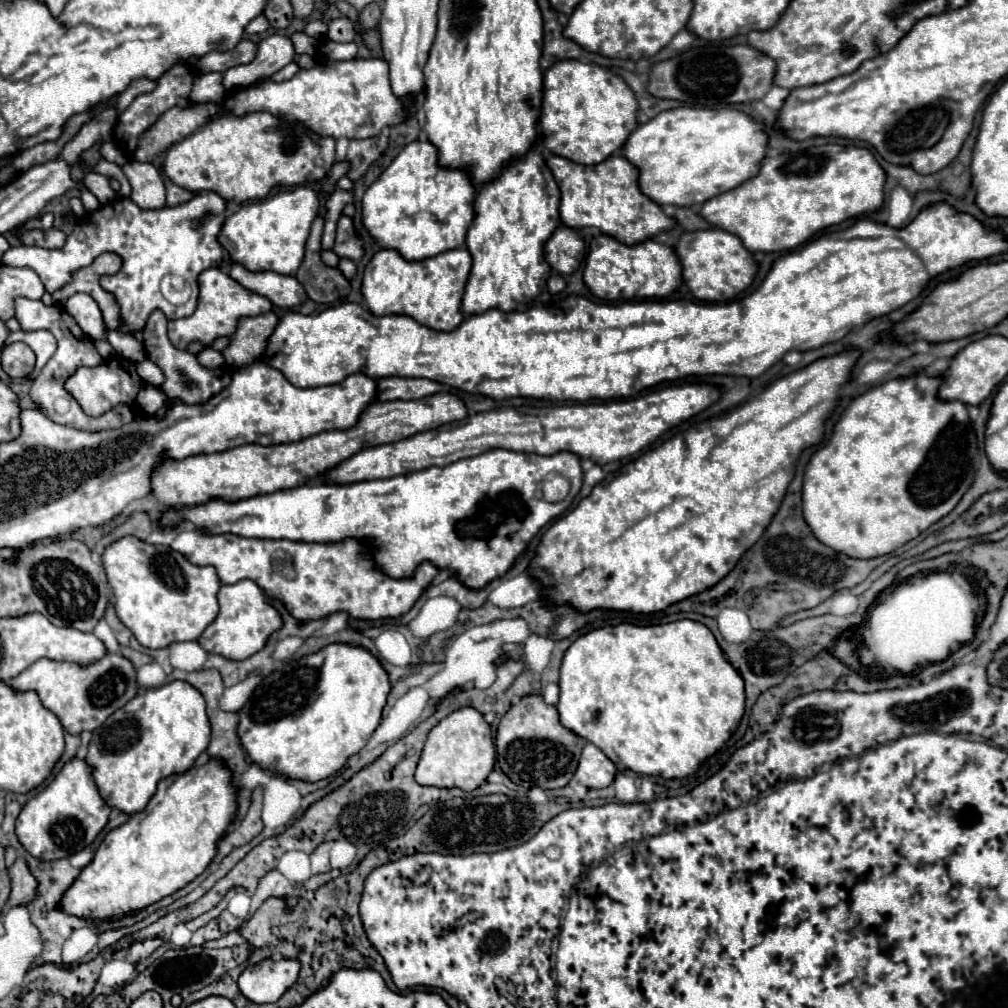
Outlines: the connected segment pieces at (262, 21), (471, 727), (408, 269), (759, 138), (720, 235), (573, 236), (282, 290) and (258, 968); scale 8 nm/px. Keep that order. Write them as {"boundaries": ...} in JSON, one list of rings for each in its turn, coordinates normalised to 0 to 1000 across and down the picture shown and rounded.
{"boundaries":[[[[258,14],[258,16],[254,16],[246,26],[244,26],[244,34],[262,34],[264,30],[266,30],[266,20],[262,18],[262,14]]],[[[466,700],[450,704],[440,714],[437,714],[425,728],[419,750],[413,760],[413,776],[419,780],[433,782],[474,782],[490,762],[492,742],[488,736],[488,724],[480,716],[478,708]]],[[[462,246],[442,248],[423,258],[403,258],[393,248],[375,248],[359,274],[359,292],[363,304],[373,313],[403,312],[429,327],[452,327],[458,321],[458,294],[464,270],[468,266],[468,254]]],[[[671,107],[635,123],[619,143],[621,157],[635,167],[635,188],[655,204],[696,204],[754,171],[764,133],[758,121],[730,107]]],[[[692,228],[679,230],[671,244],[671,252],[679,266],[679,280],[685,290],[700,300],[724,300],[736,292],[748,278],[752,266],[746,258],[746,252],[736,244],[734,236],[720,228]]],[[[554,224],[544,238],[542,252],[548,268],[563,274],[567,272],[579,256],[579,240],[565,224]]],[[[226,256],[226,274],[244,288],[250,288],[266,296],[272,304],[278,306],[296,306],[304,300],[304,290],[292,274],[280,274],[274,270],[248,270],[240,262]]],[[[266,950],[246,958],[236,970],[236,980],[252,996],[274,994],[294,974],[296,964],[298,954],[292,950],[280,950],[276,954]]]]}

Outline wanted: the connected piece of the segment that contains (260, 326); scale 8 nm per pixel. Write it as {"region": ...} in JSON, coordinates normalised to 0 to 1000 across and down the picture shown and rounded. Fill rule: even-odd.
{"region":[[[268,308],[266,312],[238,315],[236,327],[228,333],[228,343],[220,349],[226,363],[244,363],[260,355],[270,327],[274,327],[278,315]]]}

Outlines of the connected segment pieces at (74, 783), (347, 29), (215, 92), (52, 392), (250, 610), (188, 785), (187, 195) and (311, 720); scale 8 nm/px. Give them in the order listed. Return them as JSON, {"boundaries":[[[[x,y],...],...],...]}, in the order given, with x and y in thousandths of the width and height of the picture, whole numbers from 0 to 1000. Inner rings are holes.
{"boundaries":[[[[71,752],[50,778],[46,778],[24,798],[24,804],[16,813],[16,829],[32,849],[42,853],[69,851],[89,839],[99,823],[103,823],[109,810],[109,800],[97,788],[91,766],[93,764],[85,754]]],[[[333,18],[325,24],[325,38],[329,42],[349,42],[353,38],[353,26],[345,18]]],[[[206,71],[206,73],[198,73],[192,77],[190,83],[190,101],[214,101],[222,95],[222,87],[218,83],[220,73],[218,71]]],[[[16,296],[16,317],[20,319],[22,327],[48,327],[54,331],[56,339],[58,339],[58,347],[54,349],[54,353],[48,357],[48,361],[42,365],[40,373],[36,377],[32,377],[32,387],[30,393],[36,399],[36,403],[54,419],[58,421],[65,421],[65,423],[73,423],[73,425],[81,425],[81,427],[109,427],[109,425],[117,425],[125,419],[129,419],[131,415],[137,413],[137,409],[129,403],[115,403],[113,411],[101,411],[97,415],[89,415],[81,409],[81,405],[77,403],[77,399],[63,387],[63,377],[77,365],[77,363],[97,363],[101,361],[101,353],[97,351],[93,337],[87,335],[81,325],[77,323],[77,319],[71,315],[71,312],[67,312],[62,304],[52,302],[46,304],[42,298],[30,298],[30,296]]],[[[238,575],[228,581],[220,581],[216,587],[218,609],[198,631],[198,641],[208,649],[218,649],[226,655],[244,655],[258,647],[266,633],[280,623],[278,607],[264,595],[260,583],[250,575]]],[[[208,752],[204,758],[190,760],[183,768],[171,768],[159,774],[157,784],[149,792],[147,800],[141,806],[131,808],[125,817],[107,825],[103,835],[97,839],[93,853],[65,883],[62,891],[62,901],[81,911],[117,911],[129,903],[139,903],[151,895],[157,895],[159,891],[175,885],[177,881],[198,869],[214,849],[214,839],[236,806],[236,790],[234,782],[230,780],[230,770],[230,764],[226,764],[222,756],[214,756],[214,752]]],[[[163,177],[163,183],[165,183],[165,204],[177,204],[177,202],[181,202],[192,194],[190,190],[171,183],[167,177]]],[[[325,639],[317,647],[300,651],[266,669],[252,685],[250,692],[236,706],[236,730],[246,750],[276,768],[313,776],[335,766],[349,748],[355,748],[375,722],[379,704],[387,688],[387,673],[377,655],[359,641]]]]}

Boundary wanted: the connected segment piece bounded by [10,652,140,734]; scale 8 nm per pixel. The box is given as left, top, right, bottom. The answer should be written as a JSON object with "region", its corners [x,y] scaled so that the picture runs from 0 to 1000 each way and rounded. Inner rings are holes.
{"region":[[[105,647],[105,651],[87,661],[42,653],[34,657],[30,663],[26,663],[20,671],[10,675],[10,681],[18,687],[36,685],[42,698],[58,710],[58,714],[69,728],[79,728],[83,724],[91,726],[99,722],[99,718],[109,708],[119,704],[139,685],[133,659],[125,651],[113,647]]]}

